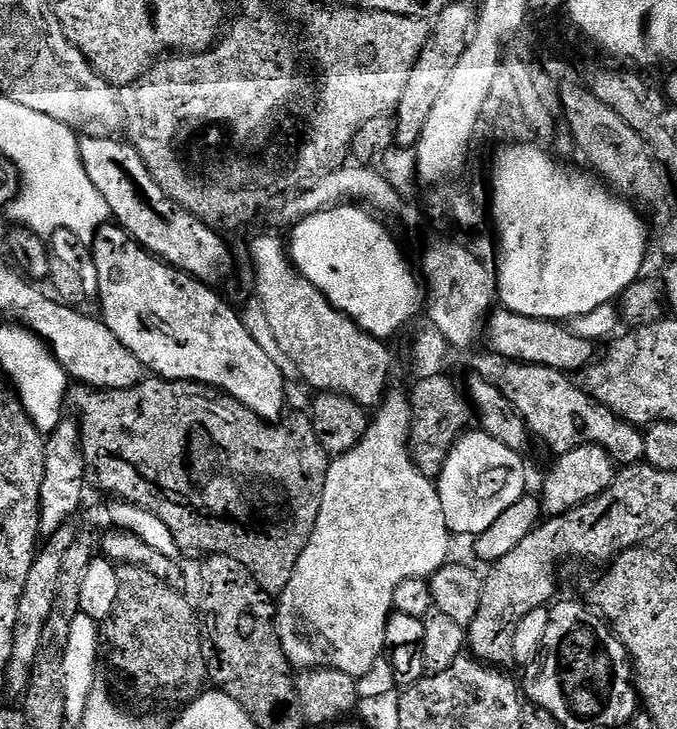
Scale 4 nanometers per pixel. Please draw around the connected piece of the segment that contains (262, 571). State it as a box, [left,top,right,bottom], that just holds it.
[66,378,330,597]

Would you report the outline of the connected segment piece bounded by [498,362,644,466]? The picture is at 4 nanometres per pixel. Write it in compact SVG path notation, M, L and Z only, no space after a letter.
M509 363L498 379L498 386L514 410L523 418L529 433L536 436L552 454L569 452L578 446L597 444L608 451L617 465L639 464L644 460L644 432L628 424L609 408L588 395L575 379L558 370L533 364Z

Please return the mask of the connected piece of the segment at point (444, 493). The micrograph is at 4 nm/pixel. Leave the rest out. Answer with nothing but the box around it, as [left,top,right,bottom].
[436,430,528,538]

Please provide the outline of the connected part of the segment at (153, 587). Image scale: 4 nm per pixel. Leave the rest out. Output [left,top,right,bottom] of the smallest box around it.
[102,564,209,706]

